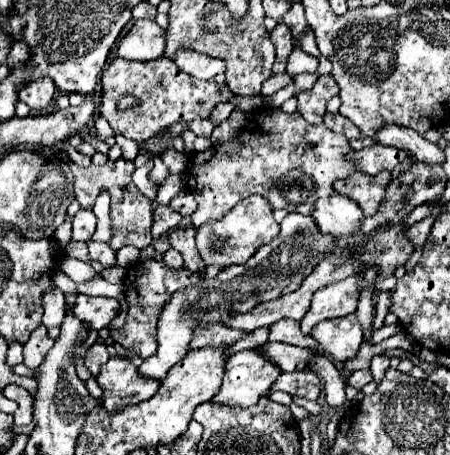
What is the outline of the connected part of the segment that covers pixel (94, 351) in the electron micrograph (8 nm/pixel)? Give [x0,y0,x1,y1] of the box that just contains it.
[84,343,109,376]

